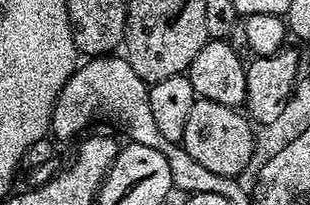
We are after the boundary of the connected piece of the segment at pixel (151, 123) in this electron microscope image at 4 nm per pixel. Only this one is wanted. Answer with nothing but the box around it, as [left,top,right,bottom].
[50,54,164,148]

